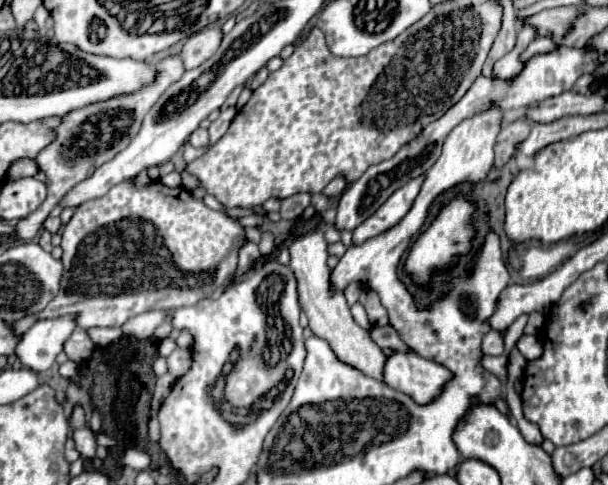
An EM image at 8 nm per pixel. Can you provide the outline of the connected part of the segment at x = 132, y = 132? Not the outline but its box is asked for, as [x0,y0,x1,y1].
[17,55,183,241]

